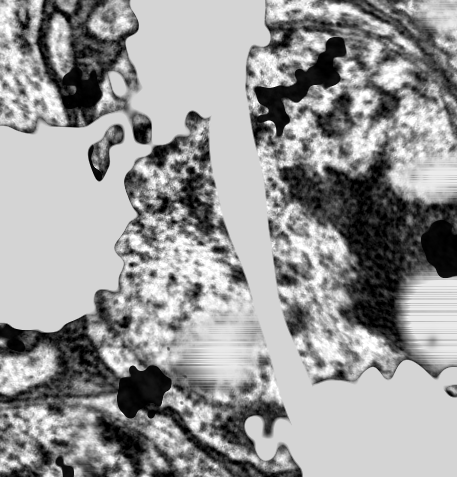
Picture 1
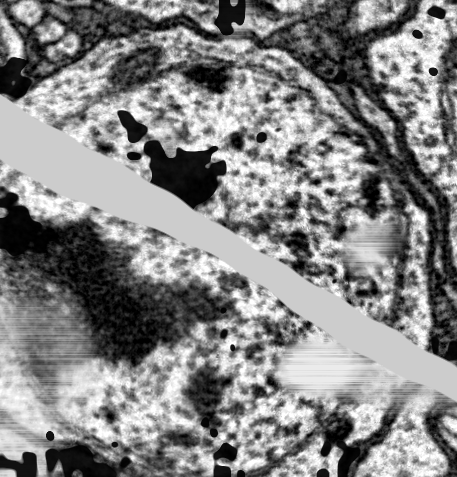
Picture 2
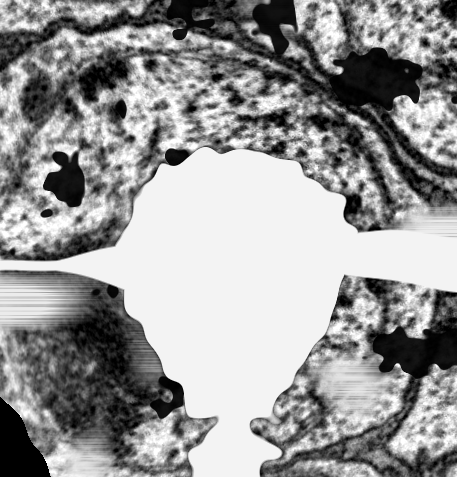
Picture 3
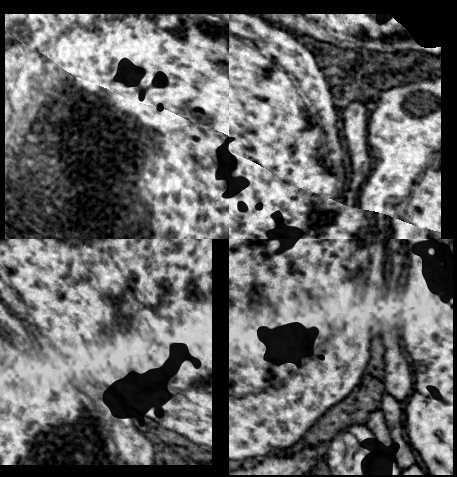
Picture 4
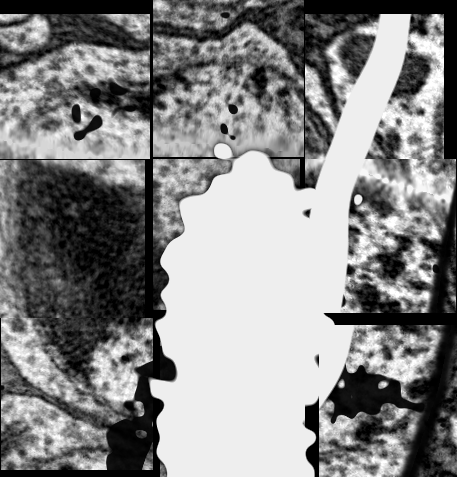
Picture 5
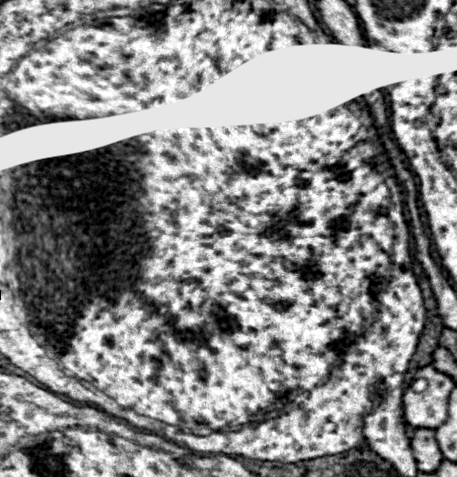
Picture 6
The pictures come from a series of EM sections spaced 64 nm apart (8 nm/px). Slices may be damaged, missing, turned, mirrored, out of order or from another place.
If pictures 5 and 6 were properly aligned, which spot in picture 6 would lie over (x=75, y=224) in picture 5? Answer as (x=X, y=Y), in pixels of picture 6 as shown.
(x=69, y=181)

